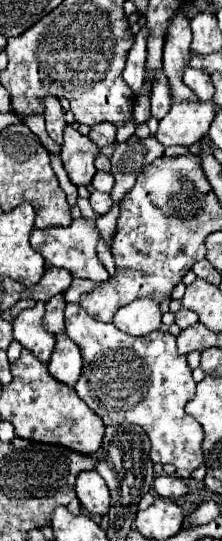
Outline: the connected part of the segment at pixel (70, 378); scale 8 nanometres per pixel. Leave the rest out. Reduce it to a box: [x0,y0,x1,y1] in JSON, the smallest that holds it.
[48,335,82,387]

